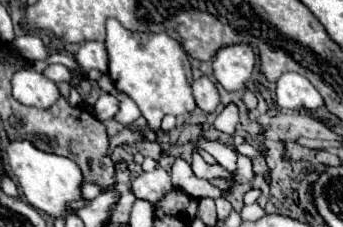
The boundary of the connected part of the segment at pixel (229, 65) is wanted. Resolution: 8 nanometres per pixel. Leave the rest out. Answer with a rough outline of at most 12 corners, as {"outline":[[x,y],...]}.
{"outline":[[225,46],[213,60],[229,92],[243,88],[255,68],[253,48]]}

